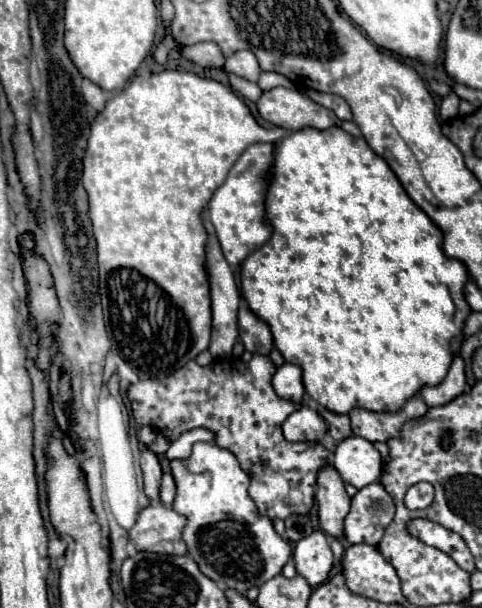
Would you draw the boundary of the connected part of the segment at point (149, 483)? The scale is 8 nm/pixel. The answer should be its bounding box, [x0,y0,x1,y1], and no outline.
[140,449,162,503]

